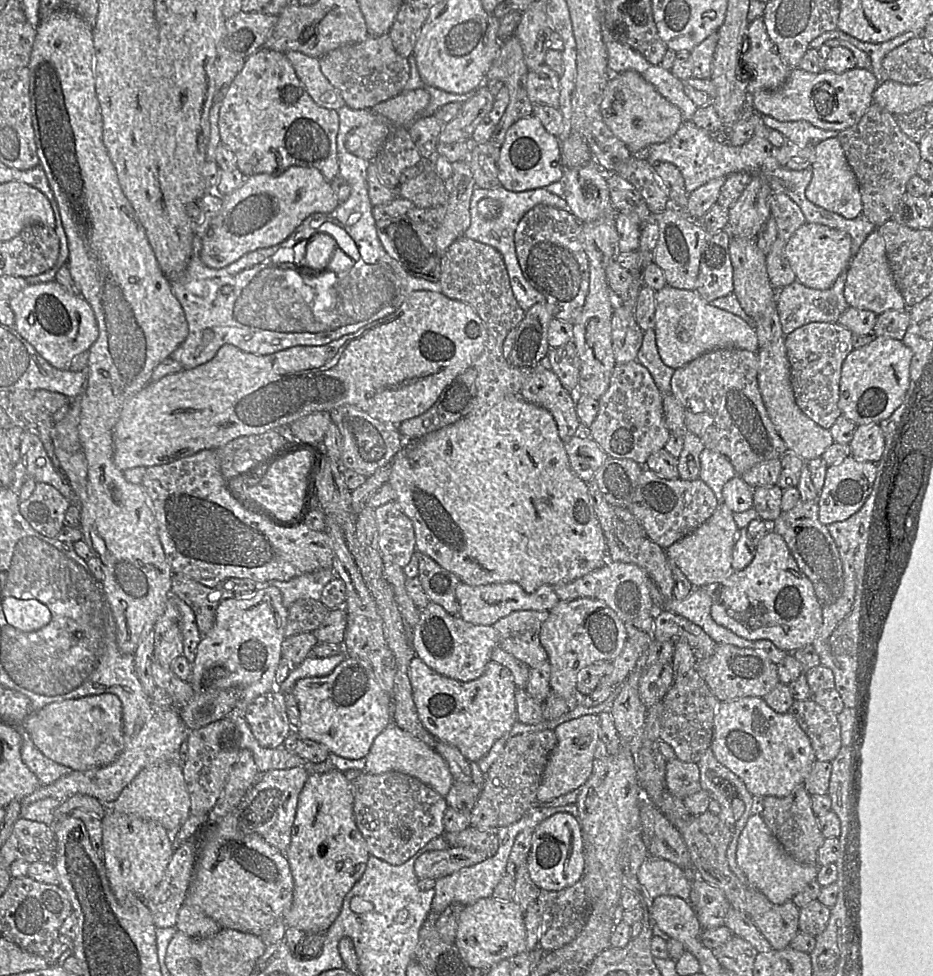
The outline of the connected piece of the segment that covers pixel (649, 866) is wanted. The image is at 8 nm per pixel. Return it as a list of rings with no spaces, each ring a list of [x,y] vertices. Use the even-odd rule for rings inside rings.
[[[649,856],[640,866],[637,877],[653,899],[659,896],[690,899],[693,879],[671,861]]]

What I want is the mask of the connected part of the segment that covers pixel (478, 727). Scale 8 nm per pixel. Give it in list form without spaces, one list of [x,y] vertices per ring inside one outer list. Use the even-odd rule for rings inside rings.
[[[420,658],[411,660],[408,677],[412,688],[413,701],[423,727],[437,739],[457,747],[470,761],[478,762],[497,740],[509,732],[518,721],[516,707],[516,685],[511,671],[494,661],[489,661],[479,678],[462,682],[441,675],[428,667]]]

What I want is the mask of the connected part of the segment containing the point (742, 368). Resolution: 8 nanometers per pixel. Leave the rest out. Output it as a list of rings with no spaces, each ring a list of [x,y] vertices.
[[[718,348],[706,352],[676,369],[671,378],[671,393],[682,407],[687,429],[709,449],[726,456],[738,476],[757,464],[780,458],[787,447],[773,426],[758,385],[758,352]]]

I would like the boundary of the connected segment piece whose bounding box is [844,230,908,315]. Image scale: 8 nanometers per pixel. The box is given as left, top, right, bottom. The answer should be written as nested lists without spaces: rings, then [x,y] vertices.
[[[877,230],[867,236],[849,263],[846,270],[844,297],[850,307],[869,310],[877,315],[889,310],[908,309],[893,279],[885,243]]]

